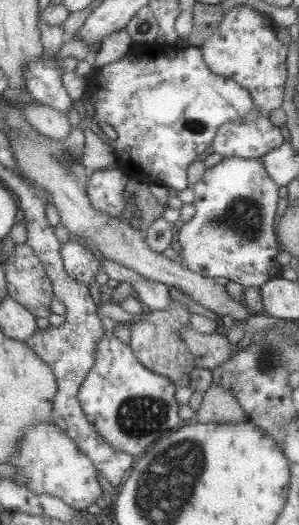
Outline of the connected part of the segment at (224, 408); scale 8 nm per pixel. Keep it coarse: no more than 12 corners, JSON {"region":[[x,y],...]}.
{"region":[[210,386],[197,412],[200,423],[238,424],[245,412],[233,394]]}

